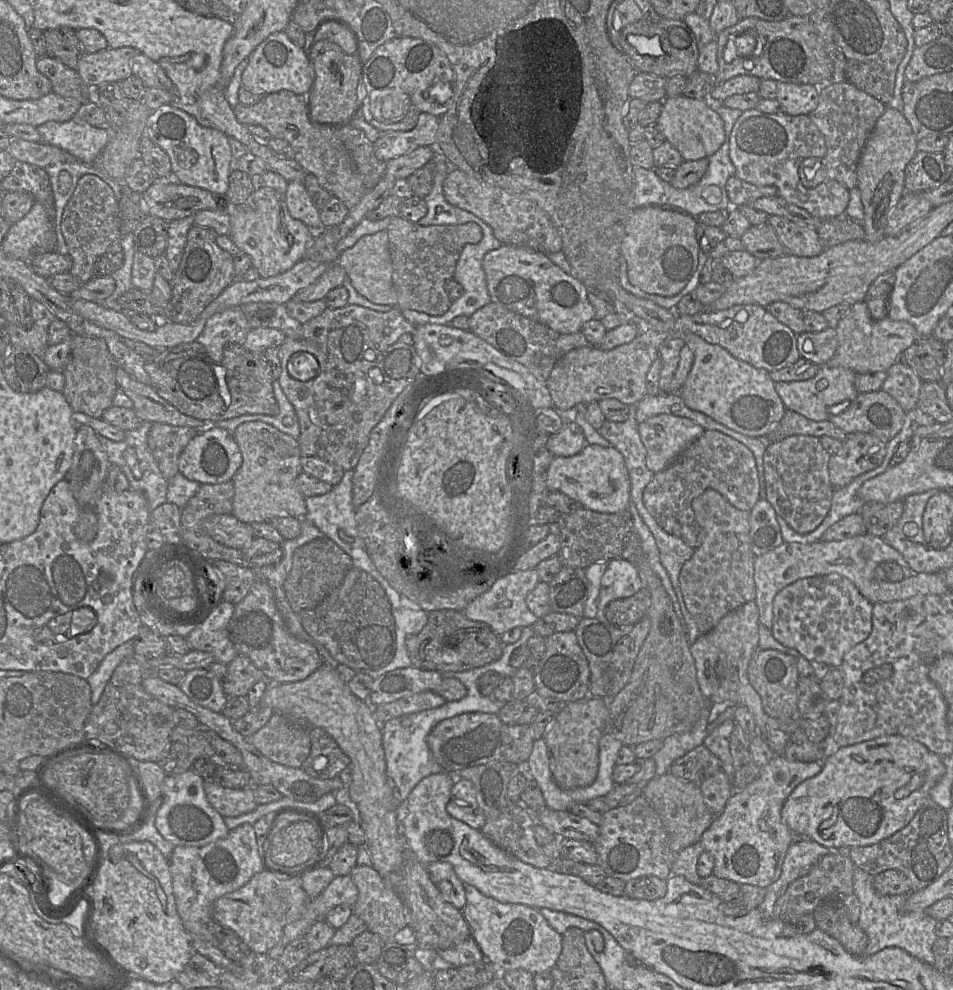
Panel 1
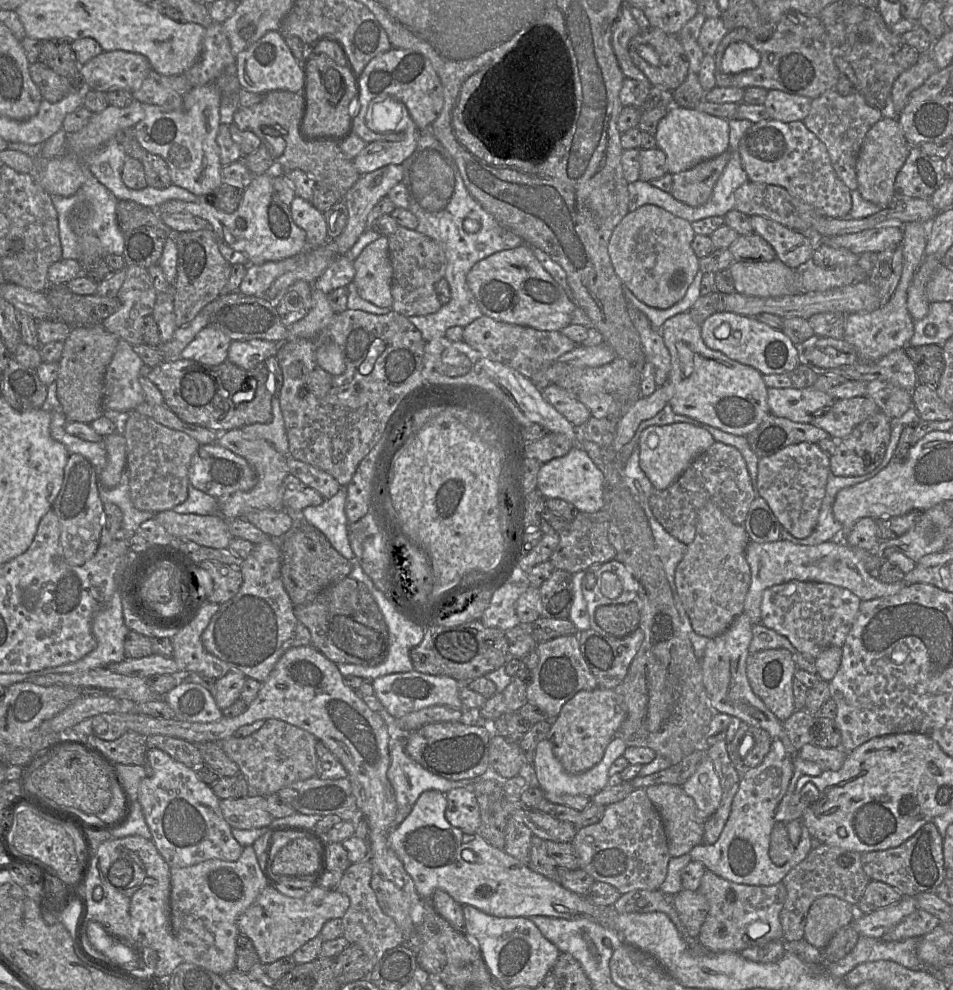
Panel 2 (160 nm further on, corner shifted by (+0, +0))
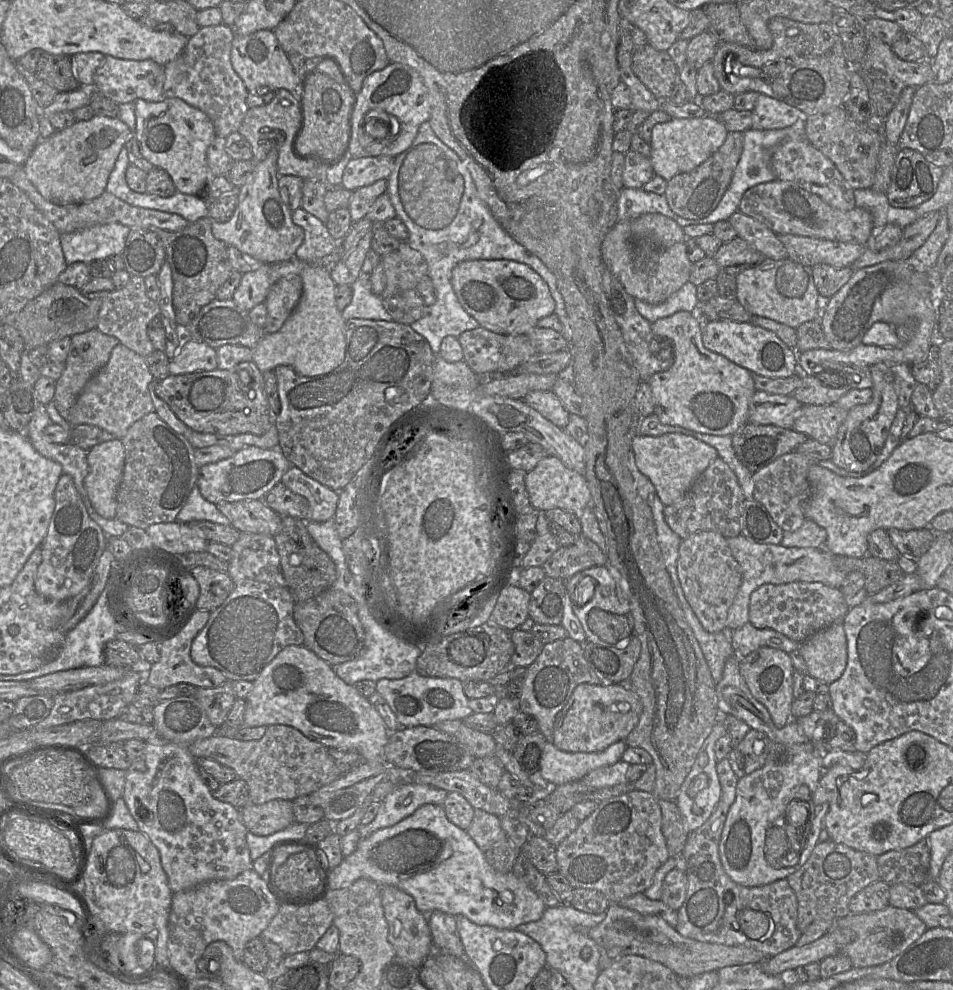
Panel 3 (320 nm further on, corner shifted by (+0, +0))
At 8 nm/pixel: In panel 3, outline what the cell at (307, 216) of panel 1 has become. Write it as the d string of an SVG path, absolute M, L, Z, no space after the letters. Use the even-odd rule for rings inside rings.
M302 207L292 211L293 222L302 227L304 241L295 253L295 258L305 263L317 263L338 249L338 243L329 233L325 223Z

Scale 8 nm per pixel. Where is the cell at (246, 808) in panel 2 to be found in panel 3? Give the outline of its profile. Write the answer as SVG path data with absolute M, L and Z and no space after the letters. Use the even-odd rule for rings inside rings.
M271 800L264 804L248 804L240 810L240 817L248 832L268 836L295 822L290 800Z

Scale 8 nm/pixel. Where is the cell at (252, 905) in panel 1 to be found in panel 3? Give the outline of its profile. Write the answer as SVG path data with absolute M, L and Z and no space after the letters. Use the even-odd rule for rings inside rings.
M326 899L305 906L280 903L278 912L260 937L277 944L285 955L310 952L333 925L333 919Z

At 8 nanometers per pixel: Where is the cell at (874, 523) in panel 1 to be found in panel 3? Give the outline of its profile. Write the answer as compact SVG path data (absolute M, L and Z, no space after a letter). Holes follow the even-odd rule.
M929 527L916 530L889 529L890 541L899 555L918 560L930 548L935 534Z

